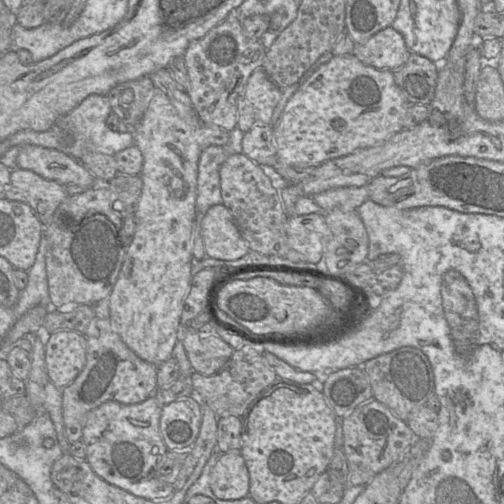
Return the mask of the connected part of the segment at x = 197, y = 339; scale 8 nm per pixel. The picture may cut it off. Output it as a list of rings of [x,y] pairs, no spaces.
[[[183,326],[181,340],[195,372],[211,376],[221,371],[234,349],[216,334],[203,334]]]

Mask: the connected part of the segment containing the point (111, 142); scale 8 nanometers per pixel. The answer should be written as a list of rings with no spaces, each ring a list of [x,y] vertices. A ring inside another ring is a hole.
[[[93,94],[85,98],[59,122],[65,123],[66,130],[69,131],[73,142],[85,143],[89,146],[88,150],[114,156],[134,144],[134,130],[129,130],[126,133],[110,130],[106,125],[106,119],[111,113],[108,97]]]

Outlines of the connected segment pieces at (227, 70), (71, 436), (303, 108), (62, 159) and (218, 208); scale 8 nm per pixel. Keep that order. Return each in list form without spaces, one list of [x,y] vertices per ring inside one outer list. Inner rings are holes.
[[[238,19],[234,22],[222,21],[211,29],[204,37],[192,41],[184,53],[185,66],[189,76],[189,96],[200,120],[206,126],[216,126],[226,131],[237,127],[238,99],[241,96],[248,78],[257,68],[262,67],[266,49],[258,39],[247,38]]]
[[[108,318],[92,319],[85,333],[87,339],[86,364],[80,374],[62,389],[64,433],[72,444],[81,440],[86,415],[107,401],[136,404],[154,395],[159,366],[146,362],[132,352],[113,330]]]
[[[353,54],[333,56],[291,96],[277,123],[272,125],[276,156],[288,165],[319,167],[328,160],[376,146],[403,129],[407,105],[395,83],[393,71],[365,65]]]
[[[22,145],[16,162],[18,168],[31,170],[62,185],[75,184],[91,188],[95,184],[96,178],[80,161],[60,150]]]
[[[223,204],[211,206],[200,225],[207,257],[217,260],[236,260],[250,251],[232,214]]]

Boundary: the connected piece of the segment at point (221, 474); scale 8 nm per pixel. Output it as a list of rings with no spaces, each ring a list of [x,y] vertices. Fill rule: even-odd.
[[[239,450],[221,453],[210,472],[210,488],[221,500],[238,500],[249,494],[249,472]]]

